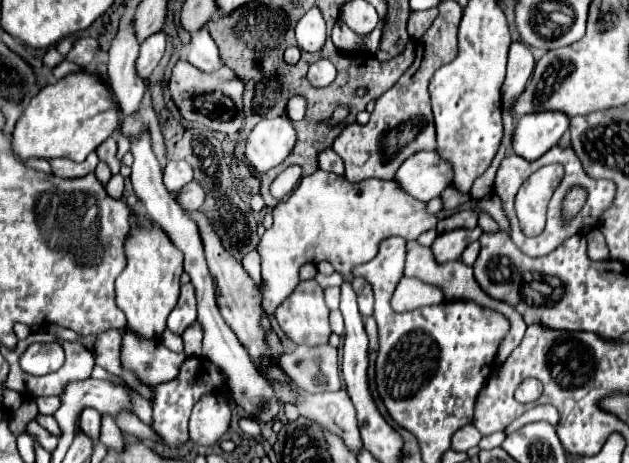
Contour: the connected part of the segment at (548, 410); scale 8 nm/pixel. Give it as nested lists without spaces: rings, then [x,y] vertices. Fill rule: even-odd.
[[[539,405],[525,412],[522,416],[513,421],[512,424],[510,424],[510,426],[508,426],[508,428],[505,430],[505,433],[507,435],[511,434],[516,430],[520,430],[520,428],[524,427],[526,424],[541,420],[546,420],[546,422],[556,425],[559,419],[560,416],[558,411],[553,405]]]

